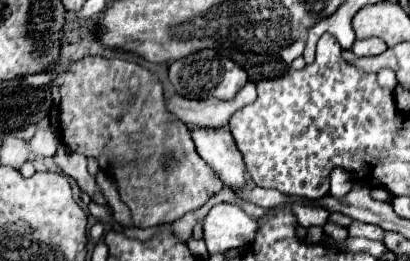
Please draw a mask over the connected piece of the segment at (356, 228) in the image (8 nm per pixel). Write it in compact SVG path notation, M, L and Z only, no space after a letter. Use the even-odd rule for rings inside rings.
M357 220L349 226L349 236L363 236L363 238L371 238L371 240L383 242L383 238L385 238L383 234L385 234L385 230L381 230L379 226L357 222Z

